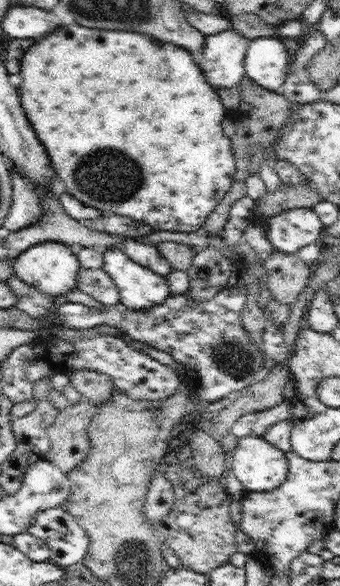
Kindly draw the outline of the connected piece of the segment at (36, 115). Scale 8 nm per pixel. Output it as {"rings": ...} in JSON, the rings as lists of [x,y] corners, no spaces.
{"rings":[[[76,22],[67,27],[59,27],[47,37],[30,43],[29,51],[25,53],[25,57],[21,57],[23,61],[20,64],[20,73],[23,75],[23,83],[18,88],[21,93],[21,103],[39,141],[43,143],[51,159],[55,174],[63,181],[65,191],[89,207],[101,212],[129,217],[135,222],[145,222],[153,230],[198,232],[205,225],[209,214],[215,210],[217,204],[231,189],[235,174],[237,174],[237,167],[232,142],[224,135],[223,123],[221,123],[230,114],[225,110],[218,93],[215,93],[215,89],[207,83],[203,71],[199,69],[200,65],[191,59],[191,53],[183,47],[159,41],[145,33],[117,31],[117,29],[85,29],[85,27],[79,27]]]}

